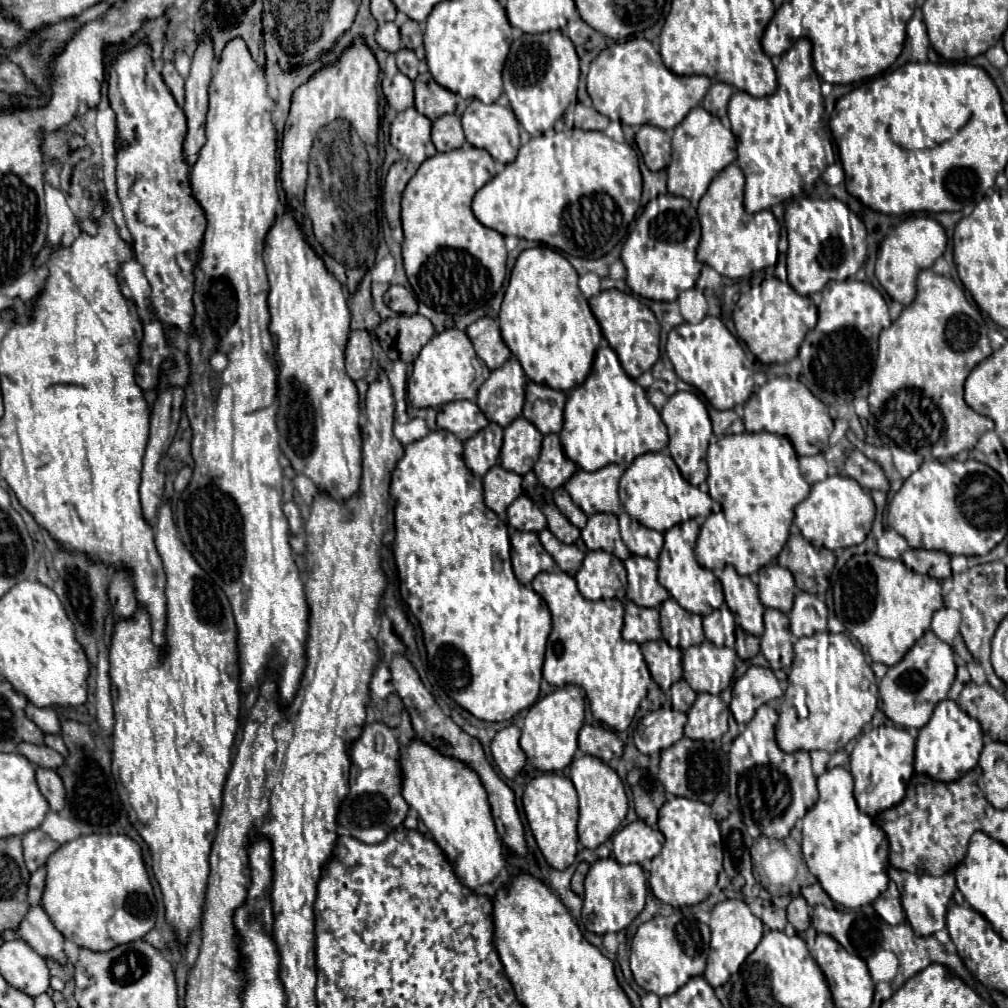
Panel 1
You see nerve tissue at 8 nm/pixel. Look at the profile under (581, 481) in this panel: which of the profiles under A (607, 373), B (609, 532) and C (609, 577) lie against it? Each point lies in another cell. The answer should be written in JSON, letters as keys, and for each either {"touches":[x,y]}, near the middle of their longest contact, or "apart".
{"A":{"touches":[601,467]},"B":{"touches":[602,513]},"C":"apart"}

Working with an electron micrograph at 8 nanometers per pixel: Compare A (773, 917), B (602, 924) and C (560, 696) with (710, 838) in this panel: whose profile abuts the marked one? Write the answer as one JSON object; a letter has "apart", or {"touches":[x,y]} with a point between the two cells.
{"A":"apart","B":{"touches":[647,882]},"C":"apart"}

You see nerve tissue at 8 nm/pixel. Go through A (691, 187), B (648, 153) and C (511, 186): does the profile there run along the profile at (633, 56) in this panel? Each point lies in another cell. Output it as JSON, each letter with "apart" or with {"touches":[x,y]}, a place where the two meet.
{"A":{"touches":[685,115]},"B":{"touches":[654,125]},"C":{"touches":[623,123]}}

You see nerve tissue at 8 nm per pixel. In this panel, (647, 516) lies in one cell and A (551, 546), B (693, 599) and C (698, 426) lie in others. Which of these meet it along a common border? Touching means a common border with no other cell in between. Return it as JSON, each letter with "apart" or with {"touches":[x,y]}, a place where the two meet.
{"A":"apart","B":{"touches":[681,523]},"C":{"touches":[680,470]}}

